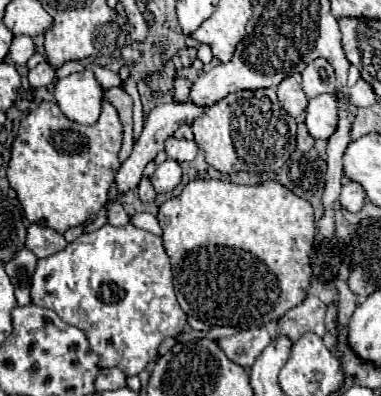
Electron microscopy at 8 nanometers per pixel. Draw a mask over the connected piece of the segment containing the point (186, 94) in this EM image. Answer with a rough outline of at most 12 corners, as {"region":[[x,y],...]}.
{"region":[[174,78],[174,100],[190,100],[192,80]]}

